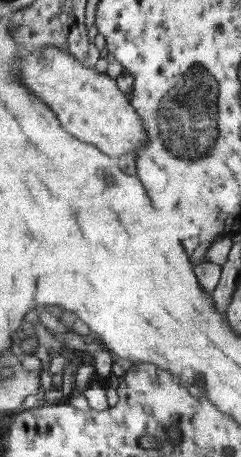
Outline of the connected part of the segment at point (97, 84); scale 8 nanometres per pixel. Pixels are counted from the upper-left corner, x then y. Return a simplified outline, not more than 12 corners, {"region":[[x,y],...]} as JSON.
{"region":[[21,49],[22,81],[116,159],[150,141],[117,80],[68,50]]}

